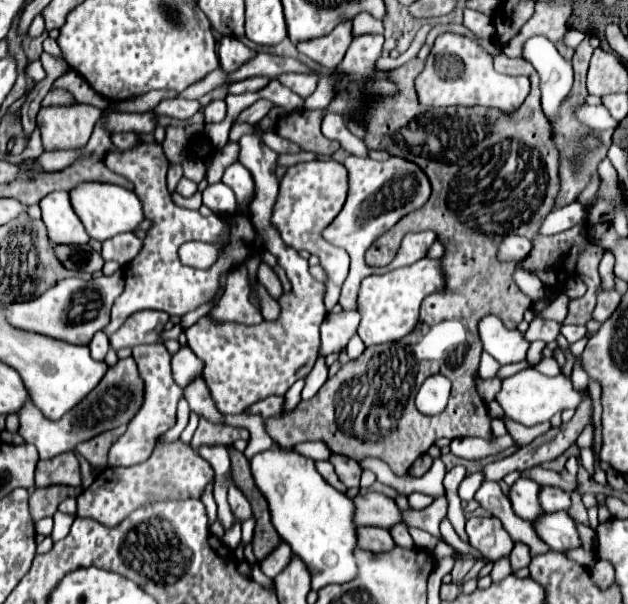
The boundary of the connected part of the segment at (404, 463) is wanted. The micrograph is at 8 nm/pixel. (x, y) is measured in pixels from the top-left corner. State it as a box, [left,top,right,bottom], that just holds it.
[264,53,612,475]

